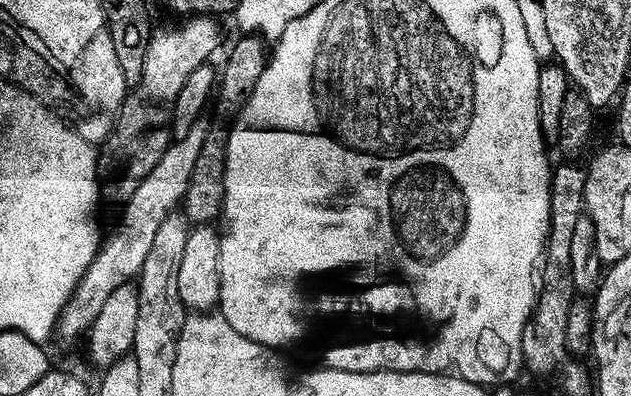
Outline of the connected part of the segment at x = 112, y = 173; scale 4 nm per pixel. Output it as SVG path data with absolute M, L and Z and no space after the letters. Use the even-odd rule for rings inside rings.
M189 16L178 26L157 26L147 44L147 56L143 56L143 72L139 76L136 86L126 93L121 109L118 110L113 123L113 130L105 137L99 150L99 194L102 199L109 202L123 204L139 188L143 176L159 164L163 152L169 147L171 141L171 123L175 100L179 96L183 84L187 84L187 76L195 72L195 68L206 65L209 57L217 50L221 42L221 30L217 27L218 19L213 16Z

